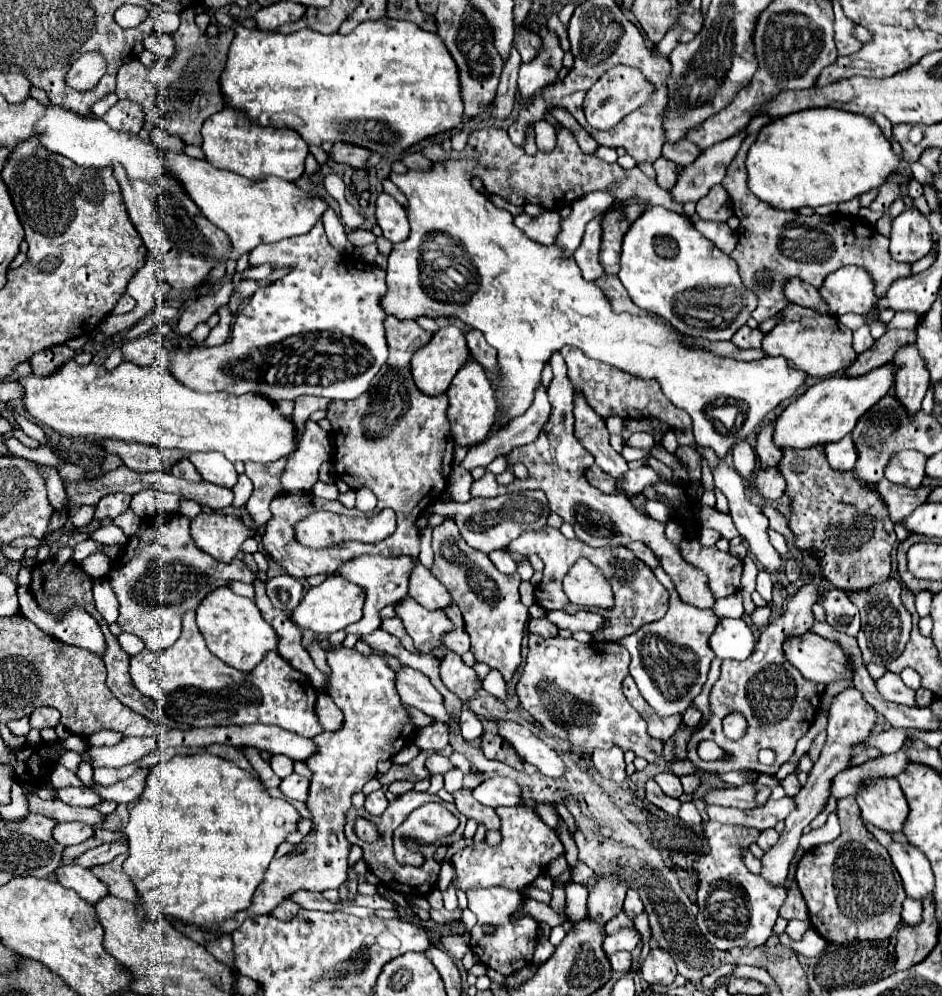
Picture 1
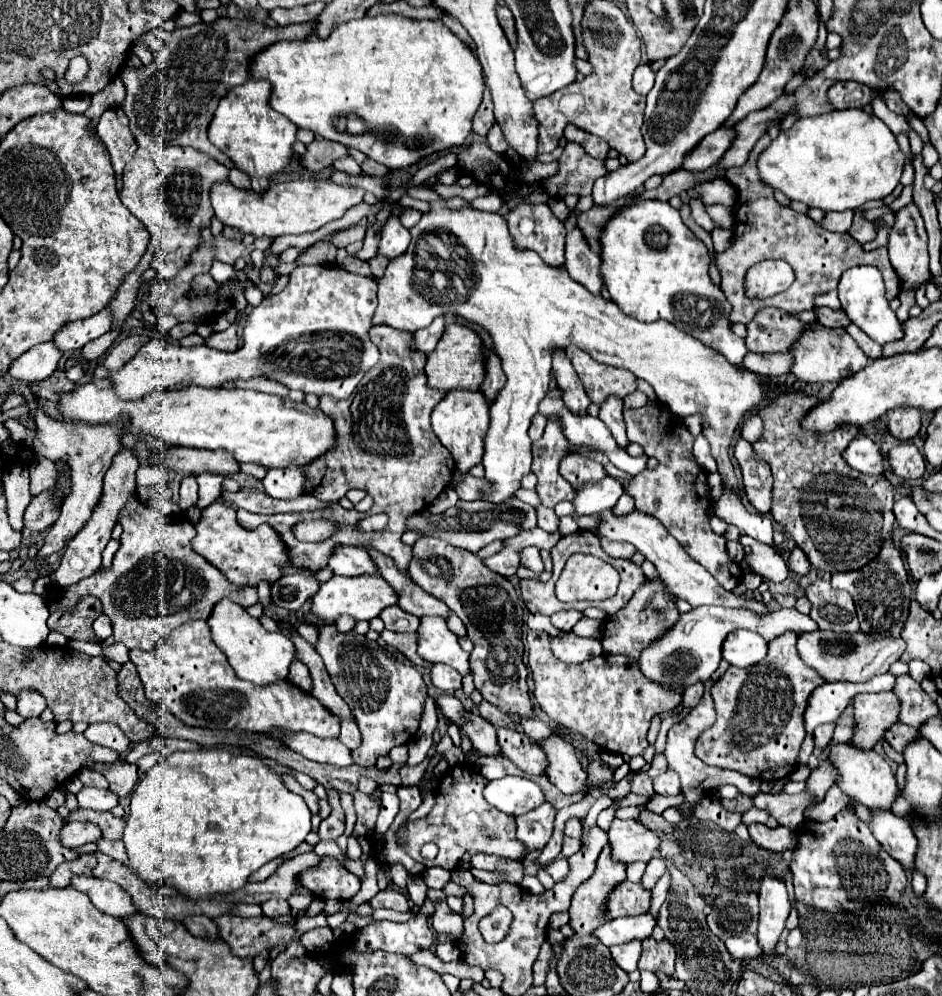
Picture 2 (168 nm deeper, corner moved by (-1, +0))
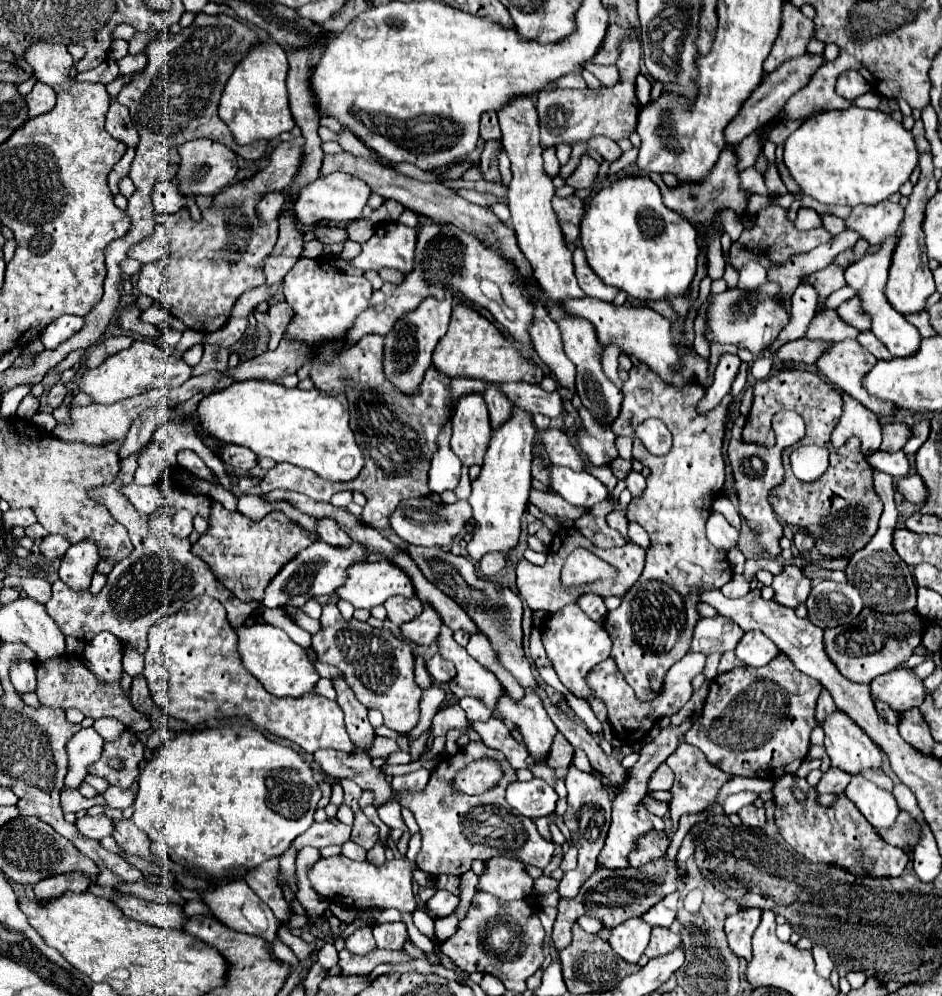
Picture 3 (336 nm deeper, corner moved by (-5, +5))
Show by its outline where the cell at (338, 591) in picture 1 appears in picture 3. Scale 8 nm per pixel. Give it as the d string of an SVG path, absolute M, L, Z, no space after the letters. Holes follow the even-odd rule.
M368 562L352 566L346 584L336 592L342 600L352 602L354 608L372 608L384 604L390 596L416 596L410 576L394 562Z

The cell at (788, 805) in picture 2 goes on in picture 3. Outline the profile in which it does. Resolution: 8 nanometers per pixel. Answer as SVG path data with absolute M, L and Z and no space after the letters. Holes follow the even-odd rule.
M830 766L830 770L824 772L824 776L822 776L822 780L820 780L820 784L818 784L816 788L818 788L820 794L828 794L828 792L840 794L840 792L844 792L844 788L850 784L850 780L852 780L850 774L846 774L844 770L840 772L838 768L832 768L832 766Z

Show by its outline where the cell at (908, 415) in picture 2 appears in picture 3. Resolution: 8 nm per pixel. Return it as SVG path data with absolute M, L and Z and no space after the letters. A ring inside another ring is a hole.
M884 424L882 426L882 452L898 452L910 438L910 428L906 424Z

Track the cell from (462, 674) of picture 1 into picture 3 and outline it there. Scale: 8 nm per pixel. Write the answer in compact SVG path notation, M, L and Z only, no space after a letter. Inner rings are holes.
M436 652L436 654L426 662L426 670L428 670L428 674L430 674L436 682L440 682L440 684L450 682L450 680L454 678L454 674L456 674L454 664L448 662L448 660L444 660L444 658L440 656L440 652Z

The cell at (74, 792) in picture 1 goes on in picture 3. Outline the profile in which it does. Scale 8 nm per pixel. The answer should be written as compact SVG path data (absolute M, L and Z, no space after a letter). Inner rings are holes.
M110 786L106 792L104 792L104 800L108 802L110 808L118 808L118 810L124 810L128 806L132 806L134 802L134 794L132 790L122 790L122 788L114 788Z

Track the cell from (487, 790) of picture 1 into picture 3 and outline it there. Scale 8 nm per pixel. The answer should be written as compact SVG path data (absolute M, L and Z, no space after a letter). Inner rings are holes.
M532 778L530 782L510 784L506 792L506 800L522 816L534 820L540 816L550 816L554 812L558 794L544 780Z

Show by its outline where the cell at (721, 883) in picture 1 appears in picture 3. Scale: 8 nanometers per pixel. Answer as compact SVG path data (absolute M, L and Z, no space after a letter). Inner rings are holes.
M744 908L734 916L726 918L726 936L728 936L728 944L730 950L744 960L750 960L750 940L754 930L760 924L760 910L758 908Z

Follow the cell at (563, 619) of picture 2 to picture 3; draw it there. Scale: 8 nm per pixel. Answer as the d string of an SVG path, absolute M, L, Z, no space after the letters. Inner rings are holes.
M584 594L582 598L578 598L578 604L592 620L604 620L608 612L604 606L604 598L600 594Z

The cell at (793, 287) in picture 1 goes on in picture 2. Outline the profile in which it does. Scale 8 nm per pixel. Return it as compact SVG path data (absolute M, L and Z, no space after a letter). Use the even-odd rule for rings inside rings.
M814 307L816 321L826 327L848 327L850 319L846 319L844 311L834 311L830 307Z

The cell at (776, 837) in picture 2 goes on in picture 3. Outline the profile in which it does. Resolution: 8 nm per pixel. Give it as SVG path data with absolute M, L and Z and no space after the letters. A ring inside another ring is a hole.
M754 804L740 808L738 816L740 816L742 824L746 824L746 826L764 826L764 822L766 822L764 808L756 808Z

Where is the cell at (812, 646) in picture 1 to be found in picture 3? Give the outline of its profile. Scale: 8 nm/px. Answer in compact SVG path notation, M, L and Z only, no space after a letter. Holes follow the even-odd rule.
M864 608L854 622L846 626L826 628L826 650L834 664L846 678L862 684L870 684L876 676L892 672L894 668L906 664L906 660L914 654L914 648L922 644L922 618L910 610L900 614L884 614L872 608Z

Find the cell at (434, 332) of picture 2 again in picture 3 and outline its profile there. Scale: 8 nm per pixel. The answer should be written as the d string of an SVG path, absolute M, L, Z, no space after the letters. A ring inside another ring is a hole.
M446 290L444 300L436 300L436 298L428 296L426 300L420 302L420 306L416 310L400 316L396 320L394 328L384 336L384 358L382 358L384 376L402 394L410 396L422 384L426 370L432 366L432 352L434 352L438 340L448 330L450 312L452 312L452 292L450 290Z

